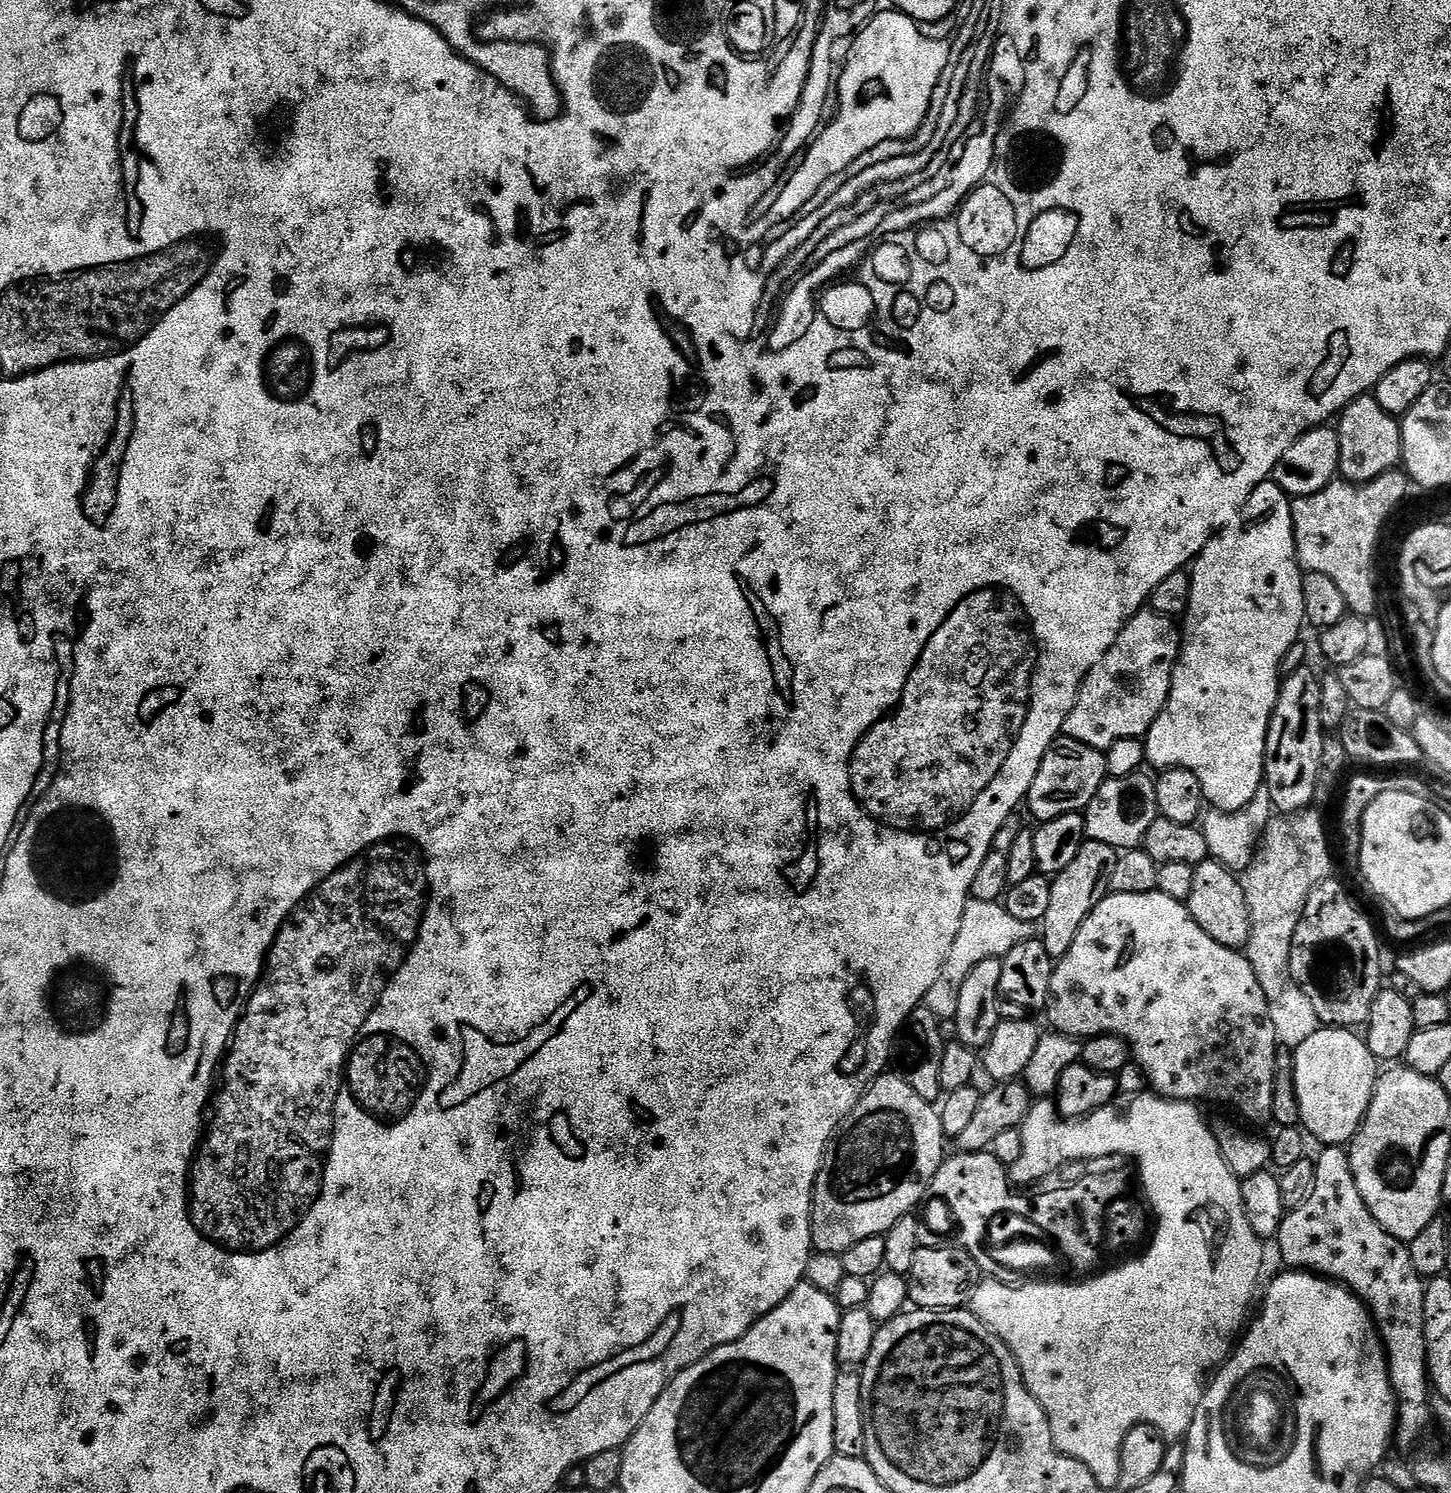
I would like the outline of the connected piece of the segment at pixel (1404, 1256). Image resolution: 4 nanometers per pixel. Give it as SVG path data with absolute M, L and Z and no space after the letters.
M1328 1146L1323 1149L1324 1153L1321 1154L1321 1156L1317 1155L1315 1157L1316 1162L1316 1181L1314 1182L1314 1191L1310 1194L1310 1198L1306 1198L1306 1202L1302 1202L1302 1206L1298 1206L1297 1208L1291 1209L1285 1215L1284 1221L1282 1222L1282 1226L1280 1227L1280 1233L1275 1236L1274 1238L1274 1244L1277 1244L1278 1247L1280 1247L1280 1256L1282 1259L1285 1260L1287 1267L1292 1270L1303 1270L1306 1272L1313 1273L1317 1276L1322 1276L1325 1278L1331 1278L1333 1281L1339 1282L1344 1285L1345 1288L1349 1288L1349 1290L1357 1296L1359 1300L1362 1301L1368 1307L1368 1311L1372 1314L1372 1320L1374 1323L1376 1323L1376 1330L1380 1334L1380 1340L1384 1344L1384 1355L1388 1358L1388 1373L1390 1374L1390 1383L1392 1384L1392 1388L1394 1391L1396 1391L1396 1403L1398 1405L1398 1440L1400 1443L1400 1440L1404 1444L1408 1444L1411 1442L1411 1440L1416 1440L1419 1438L1420 1435L1424 1432L1424 1427L1427 1426L1428 1423L1433 1423L1434 1420L1434 1412L1433 1409L1430 1407L1430 1400L1428 1404L1428 1392L1430 1396L1430 1381L1428 1378L1428 1351L1426 1350L1426 1338L1424 1337L1424 1286L1426 1283L1425 1277L1420 1276L1418 1274L1418 1270L1414 1270L1414 1262L1410 1262L1410 1254L1408 1253L1408 1245L1405 1243L1405 1241L1399 1240L1398 1238L1394 1238L1388 1231L1384 1229L1384 1227L1381 1226L1380 1223L1374 1218L1374 1214L1370 1214L1370 1210L1366 1206L1366 1202L1362 1202L1362 1194L1358 1194L1358 1186L1354 1182L1354 1174L1352 1173L1352 1157L1349 1155L1347 1151L1343 1147L1340 1146Z

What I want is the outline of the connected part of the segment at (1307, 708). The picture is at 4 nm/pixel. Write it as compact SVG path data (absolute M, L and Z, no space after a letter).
M1302 667L1294 674L1283 677L1278 702L1272 711L1266 734L1266 750L1264 751L1266 796L1271 800L1273 809L1280 814L1305 811L1316 798L1326 729L1320 713L1321 677L1315 676L1310 668Z

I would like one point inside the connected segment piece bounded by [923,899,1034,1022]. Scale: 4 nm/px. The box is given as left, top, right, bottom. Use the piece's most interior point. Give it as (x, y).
(988, 932)

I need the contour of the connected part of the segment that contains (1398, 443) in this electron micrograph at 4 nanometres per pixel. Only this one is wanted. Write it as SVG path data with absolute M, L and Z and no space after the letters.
M1365 394L1359 396L1357 400L1351 400L1339 413L1338 421L1335 425L1338 434L1338 458L1340 459L1339 475L1350 484L1365 484L1382 474L1393 471L1402 460L1402 438L1400 437L1400 420L1395 416L1386 414L1382 406L1378 406L1375 395Z

